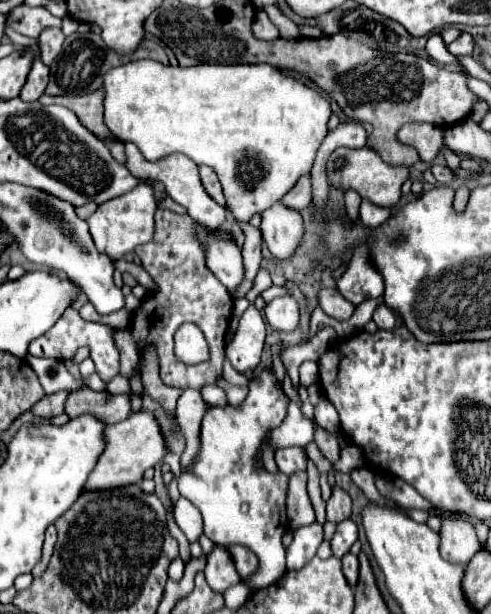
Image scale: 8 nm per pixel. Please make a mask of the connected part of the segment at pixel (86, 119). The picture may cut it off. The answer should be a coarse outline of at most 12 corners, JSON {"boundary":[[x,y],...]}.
{"boundary":[[104,91],[82,97],[42,95],[42,105],[64,105],[98,139],[112,139],[102,119]]}

